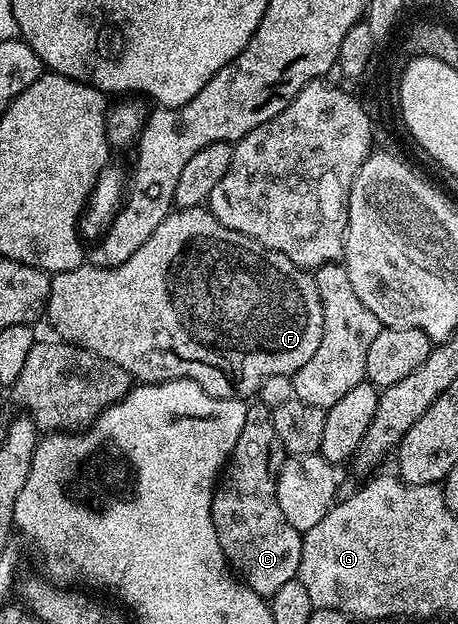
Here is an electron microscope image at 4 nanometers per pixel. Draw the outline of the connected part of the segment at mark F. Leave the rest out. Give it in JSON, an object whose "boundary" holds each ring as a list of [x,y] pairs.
{"boundary":[[[203,206],[170,212],[165,222],[161,222],[161,226],[157,226],[157,230],[149,234],[149,242],[145,242],[145,246],[135,251],[126,262],[121,262],[121,266],[98,268],[93,263],[85,262],[80,268],[54,273],[51,276],[51,293],[47,299],[45,316],[46,319],[51,319],[56,332],[54,335],[60,341],[73,344],[76,348],[84,348],[87,352],[96,352],[109,362],[117,362],[117,366],[121,366],[121,370],[129,370],[136,381],[160,384],[166,380],[192,380],[197,382],[197,386],[201,386],[201,390],[205,390],[205,394],[241,401],[246,401],[247,396],[254,397],[262,383],[271,375],[291,376],[301,370],[301,366],[305,366],[305,362],[313,358],[323,333],[323,307],[317,294],[314,275],[308,269],[298,268],[296,264],[289,262],[285,254],[269,250],[251,237],[233,231]]]}

